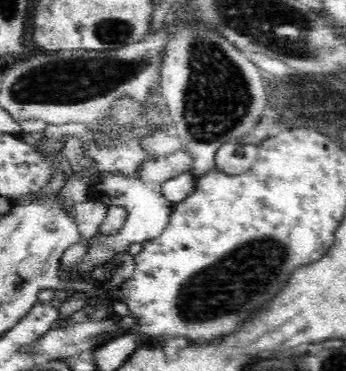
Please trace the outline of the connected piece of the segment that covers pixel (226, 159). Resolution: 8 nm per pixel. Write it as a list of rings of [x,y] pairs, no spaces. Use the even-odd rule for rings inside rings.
[[[230,141],[215,152],[216,168],[223,174],[240,175],[255,163],[257,156],[257,145]]]

